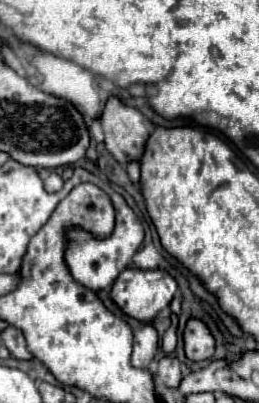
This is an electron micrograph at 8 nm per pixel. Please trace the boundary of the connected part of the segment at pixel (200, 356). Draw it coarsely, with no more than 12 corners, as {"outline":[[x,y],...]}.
{"outline":[[195,317],[185,325],[185,355],[191,361],[211,359],[215,337]]}

